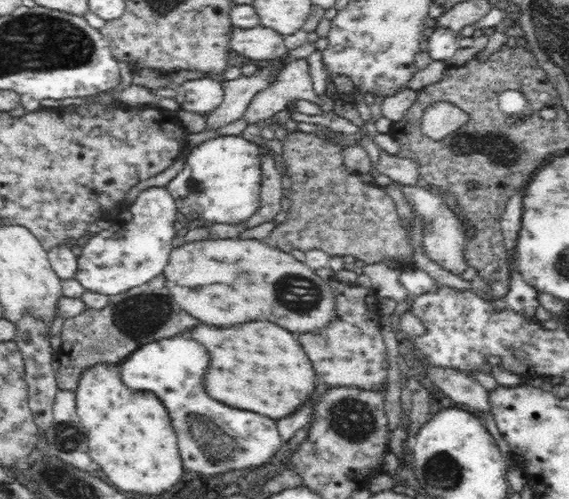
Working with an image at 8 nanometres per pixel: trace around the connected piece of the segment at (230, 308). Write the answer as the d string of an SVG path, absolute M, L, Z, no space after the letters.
M240 236L222 239L187 241L175 247L163 269L164 283L174 301L190 315L210 325L236 325L248 319L266 319L282 325L288 331L311 331L325 325L334 313L334 290L328 279L320 278L305 262L296 260L290 252L272 248L267 241L244 239Z

